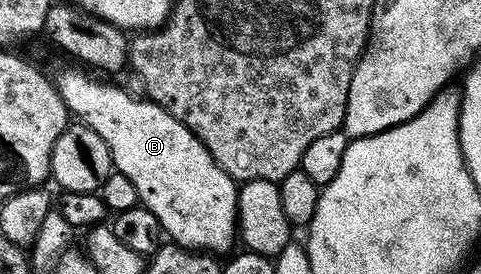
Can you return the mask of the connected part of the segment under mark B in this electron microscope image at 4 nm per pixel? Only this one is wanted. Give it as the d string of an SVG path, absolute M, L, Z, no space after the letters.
M70 66L56 76L58 93L64 98L66 109L75 121L81 122L100 134L111 152L113 167L129 178L136 186L141 207L152 210L160 222L163 233L181 248L189 248L207 254L229 253L238 236L238 189L239 185L208 154L208 150L172 114L149 98L137 100L114 84L105 84L94 74L87 74L81 67Z

